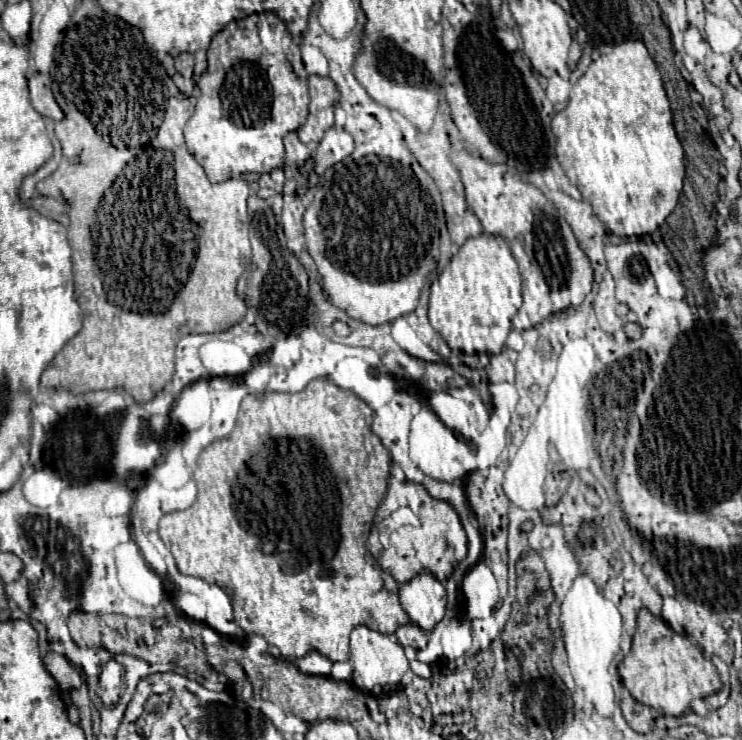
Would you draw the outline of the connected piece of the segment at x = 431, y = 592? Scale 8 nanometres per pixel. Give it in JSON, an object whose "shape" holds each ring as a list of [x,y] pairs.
{"shape":[[[428,573],[400,585],[400,603],[410,621],[422,631],[434,629],[446,611],[446,589]]]}

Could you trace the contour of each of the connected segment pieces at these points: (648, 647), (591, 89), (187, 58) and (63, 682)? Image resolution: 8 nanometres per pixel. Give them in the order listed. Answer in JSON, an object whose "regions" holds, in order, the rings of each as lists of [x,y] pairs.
{"regions":[[[[648,609],[638,613],[632,651],[626,655],[618,671],[624,687],[638,703],[654,707],[668,717],[684,715],[694,699],[706,699],[722,689],[714,663],[704,659],[702,651],[690,643],[686,635],[674,633],[664,619],[654,617]]],[[[624,41],[620,45],[614,45],[608,53],[602,53],[598,59],[594,59],[590,63],[588,71],[572,87],[568,107],[562,109],[560,113],[556,113],[556,117],[552,119],[552,133],[556,137],[556,157],[558,157],[560,165],[564,167],[568,179],[580,189],[582,199],[592,205],[594,213],[606,225],[606,229],[610,233],[620,235],[620,237],[624,237],[624,235],[626,237],[632,237],[632,235],[648,235],[648,233],[654,233],[664,223],[664,219],[672,213],[672,209],[676,207],[678,195],[682,191],[682,181],[684,181],[684,149],[682,149],[682,143],[680,143],[680,139],[678,139],[678,135],[674,131],[674,125],[672,125],[670,103],[666,99],[666,91],[664,91],[664,85],[662,85],[660,71],[656,67],[656,63],[652,61],[652,57],[648,55],[648,49],[644,47],[642,41]]],[[[180,53],[176,59],[176,71],[186,77],[186,79],[192,79],[192,69],[194,69],[194,59],[190,53]]],[[[48,651],[44,657],[44,665],[62,689],[80,689],[82,687],[84,681],[80,677],[80,673],[70,665],[70,661],[64,655]]]]}

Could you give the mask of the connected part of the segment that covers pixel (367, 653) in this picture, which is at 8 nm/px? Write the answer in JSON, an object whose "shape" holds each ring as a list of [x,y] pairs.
{"shape":[[[364,625],[356,627],[350,633],[350,659],[348,659],[348,663],[352,665],[352,683],[362,691],[374,691],[378,687],[396,685],[402,681],[404,673],[410,669],[408,659],[404,655],[404,649],[394,637],[372,631]]]}

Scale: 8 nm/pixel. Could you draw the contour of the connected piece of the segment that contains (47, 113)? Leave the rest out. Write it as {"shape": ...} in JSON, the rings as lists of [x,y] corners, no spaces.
{"shape":[[[36,73],[28,79],[28,87],[30,87],[30,101],[32,101],[32,107],[44,115],[44,117],[50,117],[54,121],[62,121],[64,119],[64,113],[62,109],[58,107],[58,103],[54,101],[54,95],[50,91],[50,75],[44,75],[44,73]]]}

